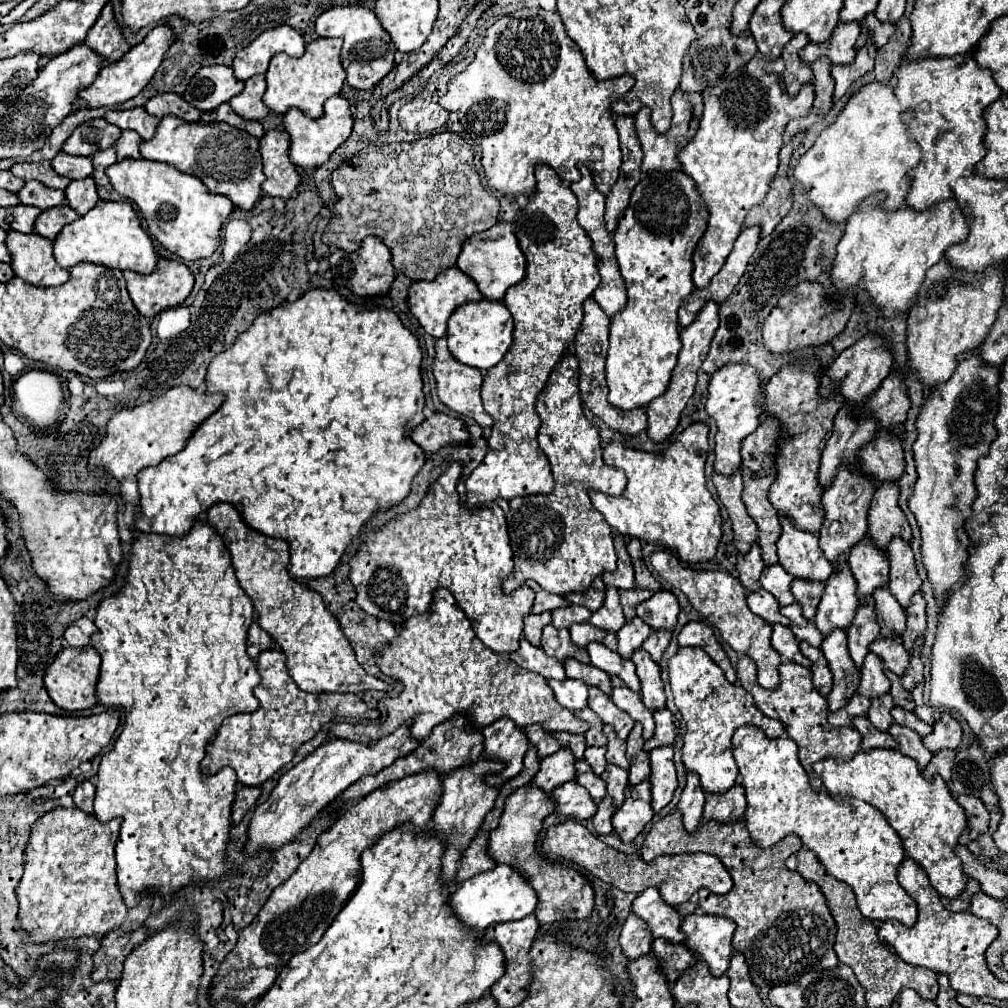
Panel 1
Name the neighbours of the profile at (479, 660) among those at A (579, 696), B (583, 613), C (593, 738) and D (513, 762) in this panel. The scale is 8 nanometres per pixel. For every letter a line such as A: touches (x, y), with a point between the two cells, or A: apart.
A: touches (557, 700)
B: apart
C: touches (584, 720)
D: touches (500, 719)

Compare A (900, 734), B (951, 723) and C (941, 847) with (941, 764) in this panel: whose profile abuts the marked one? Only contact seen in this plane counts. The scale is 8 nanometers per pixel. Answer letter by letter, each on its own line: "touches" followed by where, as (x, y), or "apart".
A: touches (927, 764)
B: touches (943, 750)
C: touches (933, 777)

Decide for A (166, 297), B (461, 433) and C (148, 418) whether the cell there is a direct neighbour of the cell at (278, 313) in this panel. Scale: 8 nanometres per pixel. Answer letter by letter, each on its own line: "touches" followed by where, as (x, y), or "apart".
A: apart
B: touches (415, 441)
C: touches (178, 451)

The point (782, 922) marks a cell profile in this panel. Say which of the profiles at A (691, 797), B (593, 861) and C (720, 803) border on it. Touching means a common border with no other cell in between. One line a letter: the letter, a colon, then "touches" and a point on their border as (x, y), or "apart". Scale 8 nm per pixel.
A: touches (683, 826)
B: touches (695, 852)
C: touches (722, 822)

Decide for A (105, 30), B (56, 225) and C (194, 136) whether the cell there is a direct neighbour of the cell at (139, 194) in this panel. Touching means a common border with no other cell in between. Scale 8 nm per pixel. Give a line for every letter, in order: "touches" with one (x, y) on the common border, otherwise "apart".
A: apart
B: apart
C: touches (193, 175)

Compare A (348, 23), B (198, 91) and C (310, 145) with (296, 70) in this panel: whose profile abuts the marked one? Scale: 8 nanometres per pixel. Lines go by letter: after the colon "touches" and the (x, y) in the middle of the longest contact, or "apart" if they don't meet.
A: touches (340, 52)
B: apart
C: touches (305, 114)

